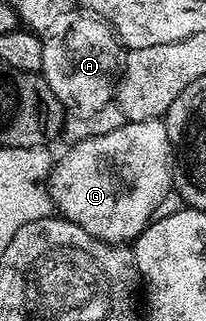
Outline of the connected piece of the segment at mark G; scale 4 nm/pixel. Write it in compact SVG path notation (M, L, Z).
M153 118L147 122L126 122L120 128L116 128L116 132L107 132L105 136L92 136L88 140L80 140L79 142L67 145L67 150L62 155L57 155L56 161L50 168L50 198L54 201L55 211L61 217L66 218L72 224L80 224L80 228L84 228L84 232L88 232L90 237L99 238L102 242L112 242L115 244L130 244L134 239L138 238L146 231L152 219L155 217L156 211L161 207L164 196L168 196L172 192L172 147L168 140L168 132L166 131L166 123L162 118Z

